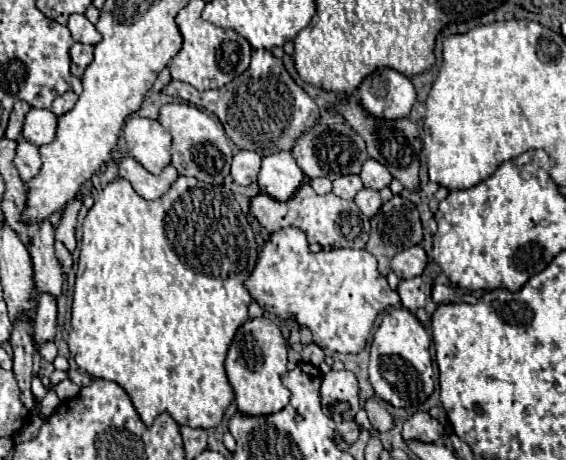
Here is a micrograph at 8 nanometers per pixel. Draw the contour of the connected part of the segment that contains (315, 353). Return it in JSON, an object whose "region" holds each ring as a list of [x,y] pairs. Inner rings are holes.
{"region":[[[308,344],[308,346],[304,346],[302,356],[304,356],[306,362],[310,362],[310,364],[314,364],[314,366],[318,366],[318,364],[326,358],[324,350],[322,350],[318,344]]]}

